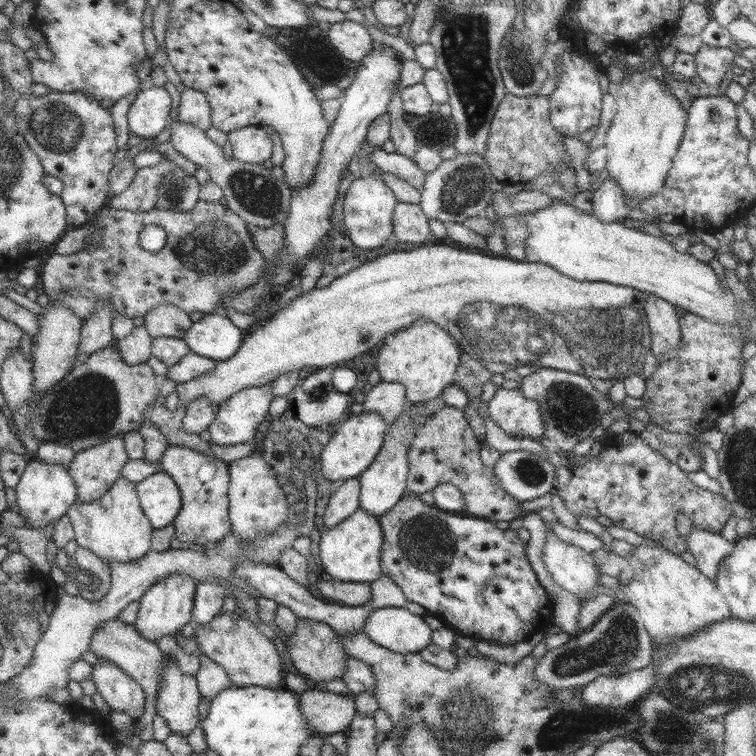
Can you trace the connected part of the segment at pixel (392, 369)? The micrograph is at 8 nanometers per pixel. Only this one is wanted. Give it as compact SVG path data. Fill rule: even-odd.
M419 319L410 327L394 332L381 346L376 367L381 381L398 382L405 387L405 396L411 404L423 404L437 399L443 388L455 380L459 364L459 348L451 335L433 321Z

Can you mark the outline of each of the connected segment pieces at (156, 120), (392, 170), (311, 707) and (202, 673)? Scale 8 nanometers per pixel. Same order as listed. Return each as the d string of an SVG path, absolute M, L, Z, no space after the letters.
M148 84L136 93L126 113L129 132L140 139L153 139L165 128L171 112L171 96L162 86Z
M375 148L368 157L372 165L380 171L392 174L404 180L417 192L422 192L425 173L410 158L397 153L385 153L381 148Z
M317 686L297 696L308 729L317 734L343 734L357 711L357 706L349 697Z
M201 653L198 662L199 668L194 676L198 680L199 694L203 698L211 701L222 690L232 686L227 673L215 661Z

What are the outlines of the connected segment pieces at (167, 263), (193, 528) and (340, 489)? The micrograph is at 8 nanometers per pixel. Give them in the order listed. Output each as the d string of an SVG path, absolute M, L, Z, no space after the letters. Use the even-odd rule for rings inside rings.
M198 200L187 212L163 210L156 207L145 212L131 212L109 209L104 206L100 209L99 216L96 216L91 223L100 232L96 234L96 238L88 240L88 248L71 256L52 252L40 267L44 290L49 296L49 301L69 305L85 320L91 316L97 299L105 299L111 303L112 316L123 314L130 319L136 316L143 317L146 312L160 304L176 306L186 313L193 311L205 315L215 313L222 310L220 306L224 300L234 298L242 290L255 285L267 263L252 241L250 226L234 209L227 208L227 204ZM150 224L159 226L165 231L165 246L154 253L143 250L138 241L141 229Z
M168 446L159 460L159 470L167 473L181 493L181 511L174 519L175 538L180 542L204 545L222 540L231 532L229 518L229 469L222 460L189 448Z
M357 479L334 485L323 516L323 524L327 529L342 523L359 509L359 488Z

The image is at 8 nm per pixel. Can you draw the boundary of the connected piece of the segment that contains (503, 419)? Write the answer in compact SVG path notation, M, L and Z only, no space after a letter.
M497 387L486 407L493 424L513 438L529 437L537 441L542 438L537 437L542 434L537 403L527 400L518 388Z

